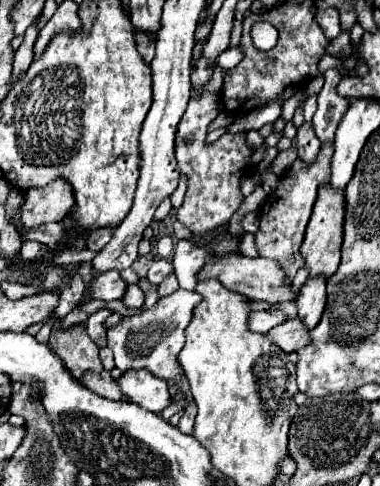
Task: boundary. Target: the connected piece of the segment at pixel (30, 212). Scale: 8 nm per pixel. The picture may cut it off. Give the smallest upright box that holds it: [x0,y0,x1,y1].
[20,181,74,231]

